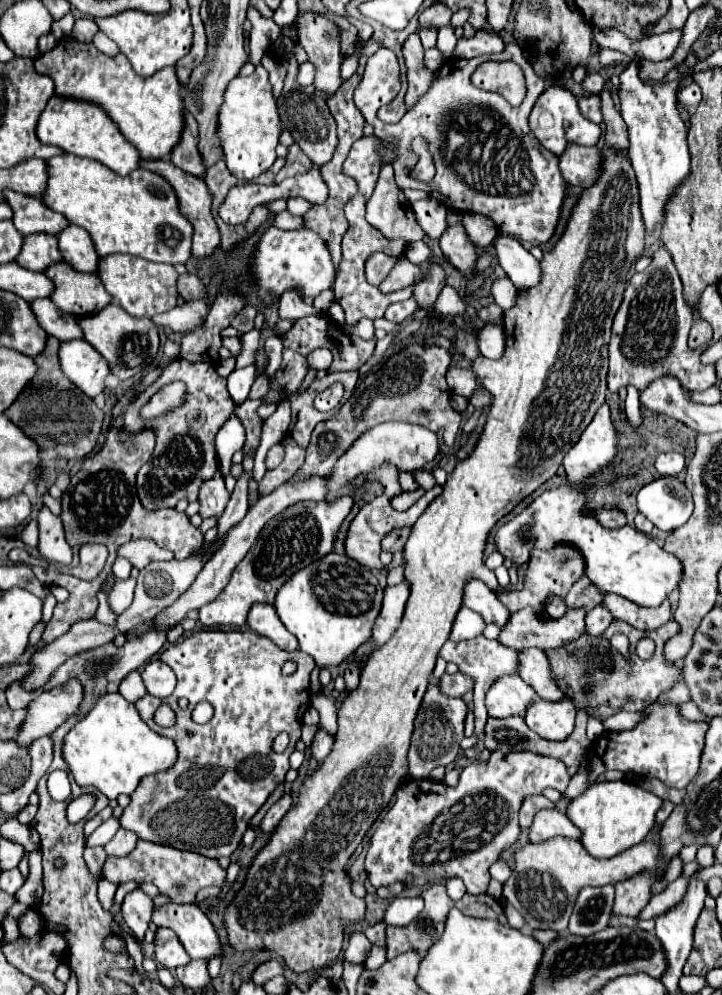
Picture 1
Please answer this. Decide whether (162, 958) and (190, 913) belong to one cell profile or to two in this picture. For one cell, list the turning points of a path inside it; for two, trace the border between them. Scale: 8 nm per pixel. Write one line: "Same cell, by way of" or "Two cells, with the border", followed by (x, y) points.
Two cells, with the border (159, 927), (167, 927), (173, 930), (192, 960)

